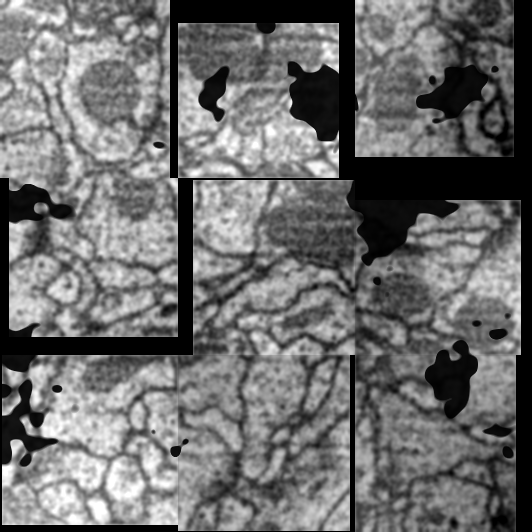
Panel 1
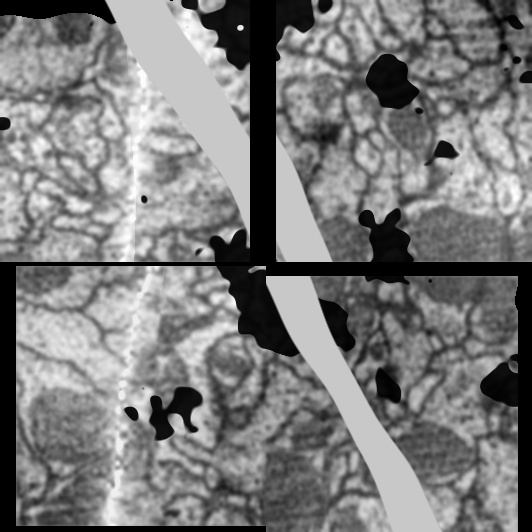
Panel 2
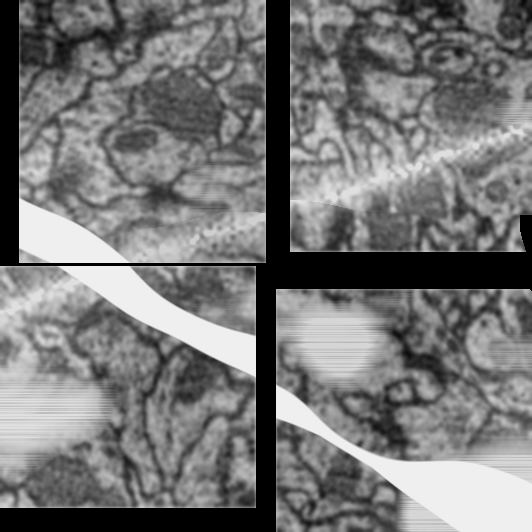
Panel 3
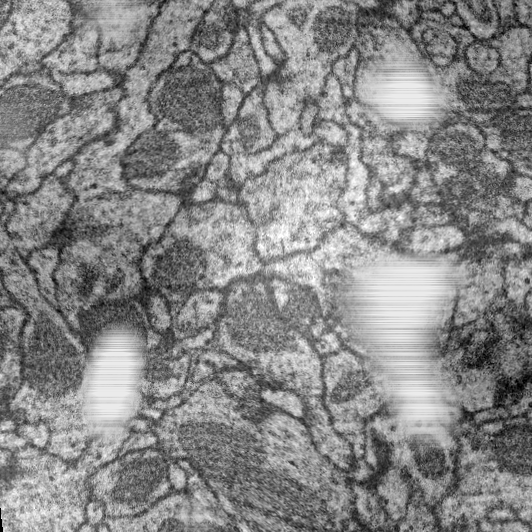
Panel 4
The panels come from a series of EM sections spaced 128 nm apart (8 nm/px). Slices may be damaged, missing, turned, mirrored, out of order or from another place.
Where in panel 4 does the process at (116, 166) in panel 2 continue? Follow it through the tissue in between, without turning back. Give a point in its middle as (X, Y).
(396, 171)

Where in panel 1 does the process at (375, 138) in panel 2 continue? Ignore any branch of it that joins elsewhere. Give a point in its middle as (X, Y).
(403, 283)

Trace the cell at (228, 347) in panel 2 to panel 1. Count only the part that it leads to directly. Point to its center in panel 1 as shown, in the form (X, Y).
(206, 372)

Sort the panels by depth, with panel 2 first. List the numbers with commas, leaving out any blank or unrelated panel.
2, 4, 3, 1

